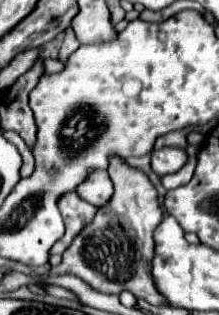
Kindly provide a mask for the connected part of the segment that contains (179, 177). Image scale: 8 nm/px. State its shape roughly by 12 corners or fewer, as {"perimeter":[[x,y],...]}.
{"perimeter":[[189,157],[179,171],[161,179],[165,189],[189,183],[197,158]]}

